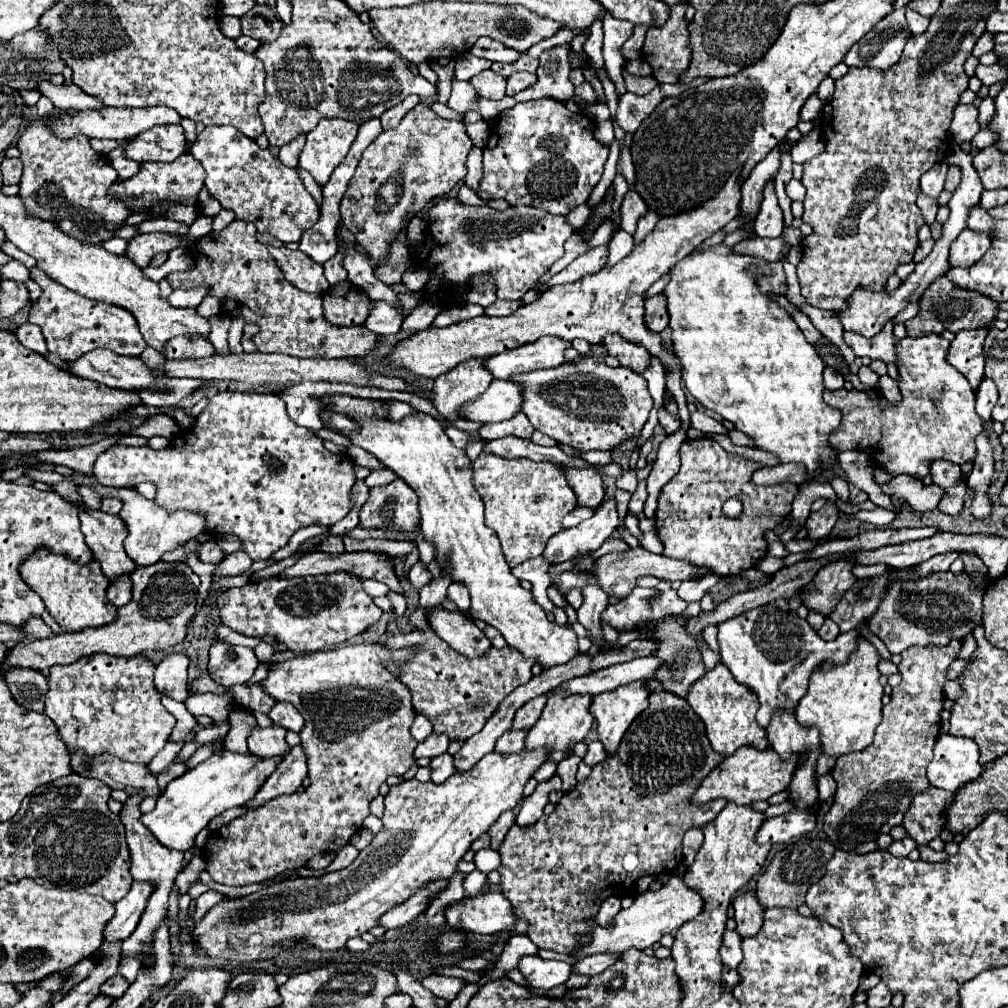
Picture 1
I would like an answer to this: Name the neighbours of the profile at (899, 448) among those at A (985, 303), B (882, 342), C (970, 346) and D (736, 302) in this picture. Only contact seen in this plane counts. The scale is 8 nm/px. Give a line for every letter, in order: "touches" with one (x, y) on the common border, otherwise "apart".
A: touches (924, 335)
B: touches (897, 354)
C: touches (957, 370)
D: touches (834, 408)

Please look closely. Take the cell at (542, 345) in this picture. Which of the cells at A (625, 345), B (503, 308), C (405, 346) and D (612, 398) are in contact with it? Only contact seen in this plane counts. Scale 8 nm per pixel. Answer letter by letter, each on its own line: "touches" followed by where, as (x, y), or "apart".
A: apart
B: apart
C: touches (531, 342)
D: touches (535, 369)

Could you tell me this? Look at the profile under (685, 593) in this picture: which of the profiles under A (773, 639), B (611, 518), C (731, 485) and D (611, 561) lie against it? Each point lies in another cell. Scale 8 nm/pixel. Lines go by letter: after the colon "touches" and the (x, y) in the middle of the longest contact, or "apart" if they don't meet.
A: apart
B: apart
C: touches (719, 574)
D: touches (697, 578)

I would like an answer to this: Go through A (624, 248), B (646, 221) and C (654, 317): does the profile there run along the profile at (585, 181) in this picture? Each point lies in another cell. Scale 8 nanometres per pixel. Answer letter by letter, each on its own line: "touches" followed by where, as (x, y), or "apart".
A: apart
B: apart
C: apart

